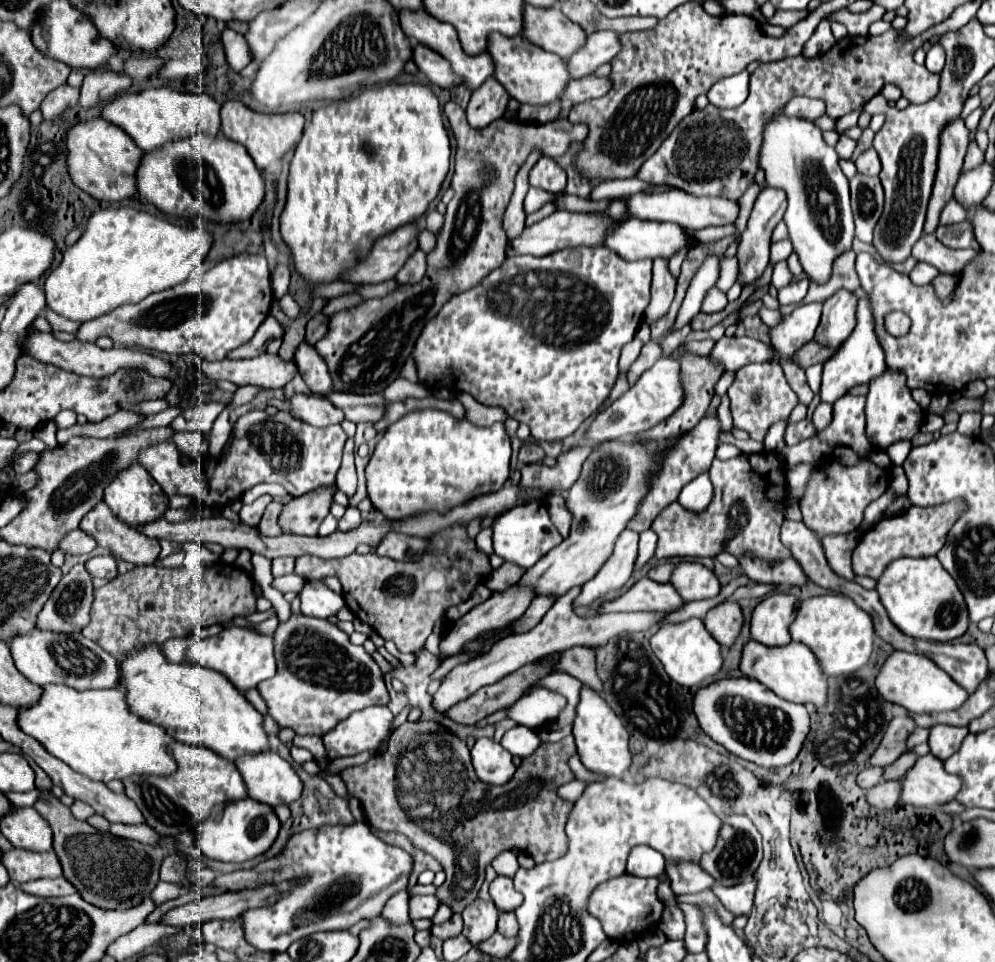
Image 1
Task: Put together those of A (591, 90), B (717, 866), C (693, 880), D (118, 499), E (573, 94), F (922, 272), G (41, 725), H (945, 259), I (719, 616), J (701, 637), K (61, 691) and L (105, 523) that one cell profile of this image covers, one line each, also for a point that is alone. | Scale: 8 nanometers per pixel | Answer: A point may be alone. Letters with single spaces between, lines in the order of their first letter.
A E
B
C
D
F
G K
H
I
J
L

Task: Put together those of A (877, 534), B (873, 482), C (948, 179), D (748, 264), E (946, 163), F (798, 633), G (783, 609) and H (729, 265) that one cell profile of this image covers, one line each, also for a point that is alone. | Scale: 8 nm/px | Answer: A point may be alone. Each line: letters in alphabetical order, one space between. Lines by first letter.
A
B
C E
D
F
G
H

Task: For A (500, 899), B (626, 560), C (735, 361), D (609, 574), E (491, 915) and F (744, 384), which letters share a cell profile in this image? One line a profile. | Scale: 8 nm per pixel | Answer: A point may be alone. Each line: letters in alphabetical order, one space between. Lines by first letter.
A
B D
C
E
F

